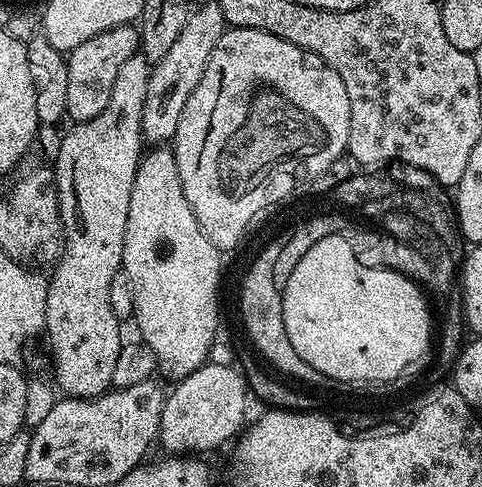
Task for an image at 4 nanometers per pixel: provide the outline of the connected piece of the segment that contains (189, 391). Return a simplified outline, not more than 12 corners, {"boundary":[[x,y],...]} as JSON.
{"boundary":[[206,362],[166,395],[158,441],[205,454],[240,433],[249,391]]}

